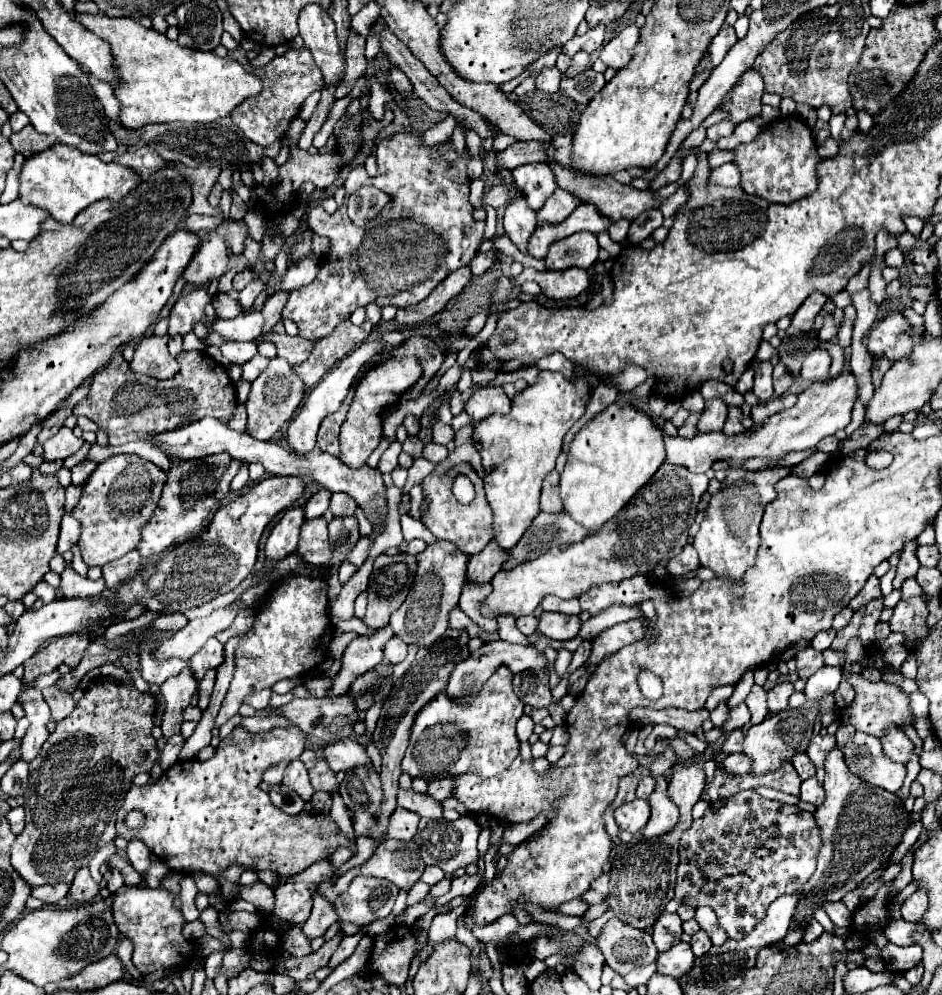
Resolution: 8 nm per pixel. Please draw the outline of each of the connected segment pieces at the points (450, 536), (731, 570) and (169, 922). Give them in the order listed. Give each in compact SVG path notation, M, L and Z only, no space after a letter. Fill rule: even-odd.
M458 465L450 471L436 469L434 475L424 479L422 485L424 485L424 497L430 501L430 509L428 509L428 513L422 515L422 523L432 531L432 535L458 545L458 549L462 549L464 553L470 553L470 555L480 553L492 539L493 513L484 497L484 485L482 485L482 479L478 477L478 473L470 465ZM458 475L464 475L474 483L476 497L470 505L460 505L452 495L452 483Z
M778 467L754 473L752 483L738 483L734 487L726 487L720 493L712 495L710 505L706 509L706 517L700 523L700 529L694 537L694 547L700 555L700 565L708 567L716 573L716 577L726 577L734 593L740 597L744 593L744 571L754 565L756 551L760 545L758 527L762 521L764 507L774 499L774 485L792 473L792 467Z
M122 885L114 893L114 903L112 903L112 913L114 921L124 937L128 937L134 943L134 967L142 973L154 973L160 969L168 967L188 967L190 959L194 957L194 943L190 943L184 937L184 951L182 951L182 927L184 927L184 917L182 911L174 907L174 893L166 891L162 887L150 889L150 887L128 887Z

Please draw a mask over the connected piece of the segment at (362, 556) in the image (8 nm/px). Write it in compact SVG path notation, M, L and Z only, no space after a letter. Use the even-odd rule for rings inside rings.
M362 537L362 539L356 543L356 547L348 553L346 561L352 563L352 565L356 565L356 567L360 567L360 565L366 561L366 557L368 557L368 555L366 555L368 545L370 545L370 539L368 539L368 537Z

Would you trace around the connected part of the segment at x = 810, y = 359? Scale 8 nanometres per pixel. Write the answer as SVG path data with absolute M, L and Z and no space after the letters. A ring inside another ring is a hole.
M816 349L816 351L806 355L800 377L808 379L808 381L826 381L828 371L830 371L830 363L832 363L830 353L824 349Z

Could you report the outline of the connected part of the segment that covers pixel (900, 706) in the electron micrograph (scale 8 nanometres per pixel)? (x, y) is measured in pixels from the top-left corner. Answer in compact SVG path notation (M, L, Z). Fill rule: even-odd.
M850 675L848 677L850 685L856 691L856 697L850 705L846 705L842 709L842 721L850 723L856 731L874 735L874 737L882 737L886 733L886 729L890 727L906 727L906 725L914 725L916 717L910 711L910 695L902 693L902 689L894 683L886 683L886 681L878 681L872 683L868 679L864 679L862 675Z

